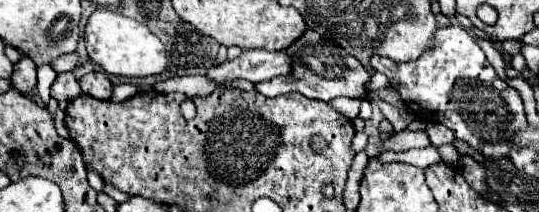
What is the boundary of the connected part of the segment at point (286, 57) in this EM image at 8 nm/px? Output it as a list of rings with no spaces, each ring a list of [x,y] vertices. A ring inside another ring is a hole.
[[[248,50],[248,52],[242,52],[236,60],[226,60],[220,66],[208,68],[206,76],[216,82],[244,78],[256,84],[280,74],[288,74],[290,66],[292,66],[292,58],[286,50],[280,50],[280,52]]]

